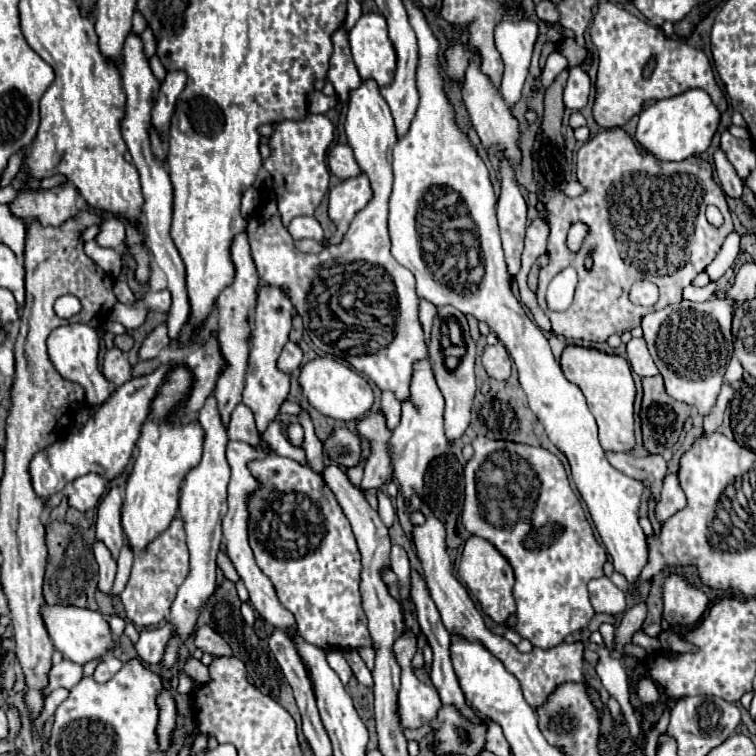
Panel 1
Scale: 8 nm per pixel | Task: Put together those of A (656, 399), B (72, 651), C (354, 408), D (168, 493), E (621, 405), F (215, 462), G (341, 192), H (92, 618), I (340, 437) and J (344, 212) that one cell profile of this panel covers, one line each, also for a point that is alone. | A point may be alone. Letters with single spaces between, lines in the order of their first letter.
A
B H
C
D
E
F
G J
I

